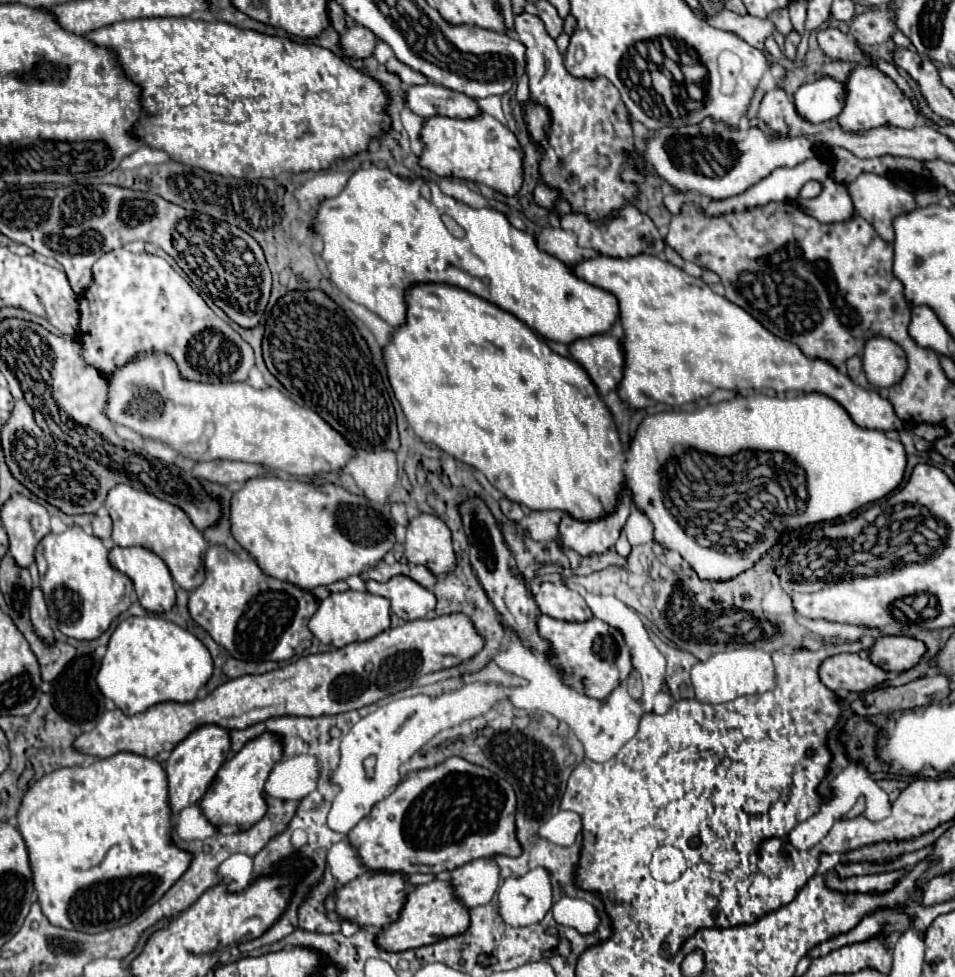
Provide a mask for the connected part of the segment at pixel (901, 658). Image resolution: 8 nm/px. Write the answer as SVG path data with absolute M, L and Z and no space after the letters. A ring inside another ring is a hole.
M881 636L867 652L869 660L887 672L909 670L921 660L923 654L925 644L907 636Z

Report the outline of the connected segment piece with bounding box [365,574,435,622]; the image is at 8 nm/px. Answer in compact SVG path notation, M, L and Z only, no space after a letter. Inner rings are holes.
M393 576L387 582L365 582L369 594L385 596L391 602L391 610L403 620L419 620L435 610L435 596L409 576Z

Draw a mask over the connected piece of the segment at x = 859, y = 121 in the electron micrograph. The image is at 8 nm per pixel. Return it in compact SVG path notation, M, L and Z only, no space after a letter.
M865 66L865 68L851 70L845 82L845 106L837 116L837 122L845 132L863 132L885 124L899 126L899 128L913 128L917 124L917 112L911 100L905 98L905 94L889 76L885 76L877 68Z

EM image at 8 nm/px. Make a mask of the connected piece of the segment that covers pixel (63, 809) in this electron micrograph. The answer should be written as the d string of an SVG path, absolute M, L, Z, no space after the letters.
M119 752L115 756L103 758L91 766L71 766L65 770L53 770L53 774L45 774L45 778L37 780L27 792L25 798L21 798L21 806L17 810L17 830L23 836L27 850L29 850L29 864L33 872L33 886L37 892L39 906L49 918L53 926L69 928L69 930L81 930L85 934L97 934L101 930L111 930L117 926L129 924L133 918L137 918L143 910L147 910L153 902L157 902L189 868L191 854L179 850L171 844L171 808L167 804L167 776L161 768L161 764L155 758L145 758L133 752Z

